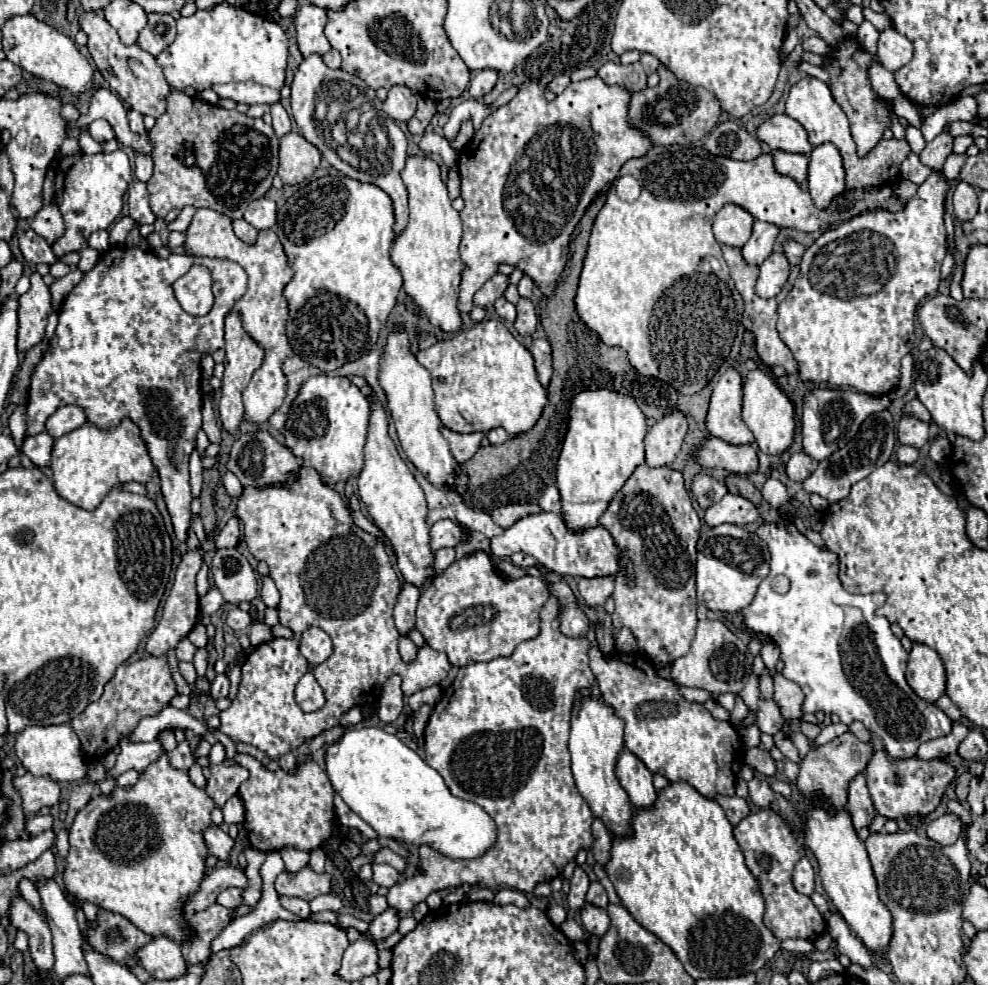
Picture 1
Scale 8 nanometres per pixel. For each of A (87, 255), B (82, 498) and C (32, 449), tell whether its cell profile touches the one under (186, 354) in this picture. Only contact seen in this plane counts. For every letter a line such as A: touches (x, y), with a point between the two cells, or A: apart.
A: touches (94, 265)
B: touches (139, 433)
C: touches (35, 434)

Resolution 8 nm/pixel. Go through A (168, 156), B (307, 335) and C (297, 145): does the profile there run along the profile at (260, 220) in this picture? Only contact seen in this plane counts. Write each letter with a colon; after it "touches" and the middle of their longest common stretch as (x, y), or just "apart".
A: touches (252, 201)
B: touches (275, 216)
C: apart

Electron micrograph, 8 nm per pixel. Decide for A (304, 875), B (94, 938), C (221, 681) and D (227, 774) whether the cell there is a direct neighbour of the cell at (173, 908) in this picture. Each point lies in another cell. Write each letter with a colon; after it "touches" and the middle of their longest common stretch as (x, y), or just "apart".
A: apart
B: touches (128, 920)
C: apart
D: touches (210, 797)

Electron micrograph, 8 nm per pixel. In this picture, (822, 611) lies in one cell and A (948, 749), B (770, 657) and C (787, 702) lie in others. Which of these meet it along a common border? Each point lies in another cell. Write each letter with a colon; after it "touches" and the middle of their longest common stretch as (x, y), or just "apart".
A: touches (935, 738)
B: touches (776, 646)
C: touches (797, 685)

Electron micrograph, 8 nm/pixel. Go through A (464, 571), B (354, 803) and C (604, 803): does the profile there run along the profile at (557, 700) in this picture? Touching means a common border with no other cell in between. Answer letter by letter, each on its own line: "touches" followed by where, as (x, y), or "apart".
A: touches (517, 644)
B: touches (464, 800)
C: touches (569, 754)

